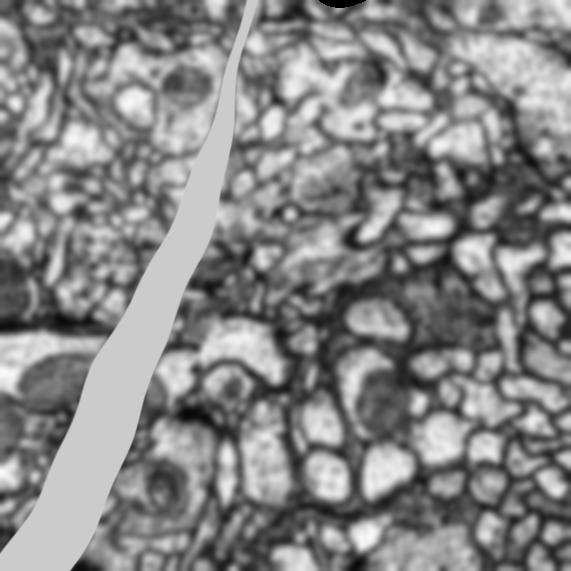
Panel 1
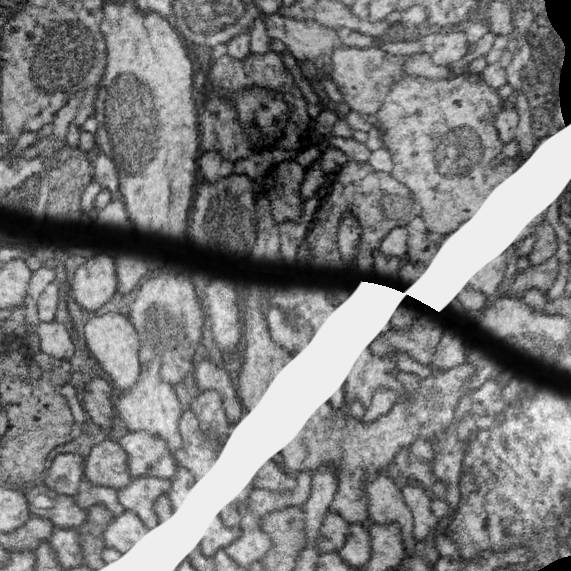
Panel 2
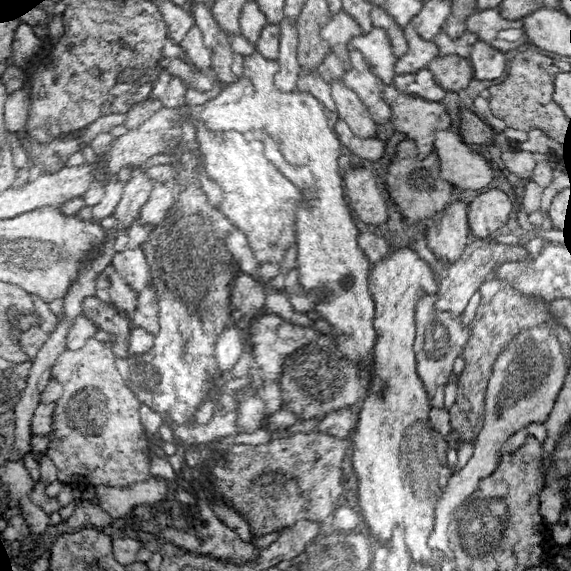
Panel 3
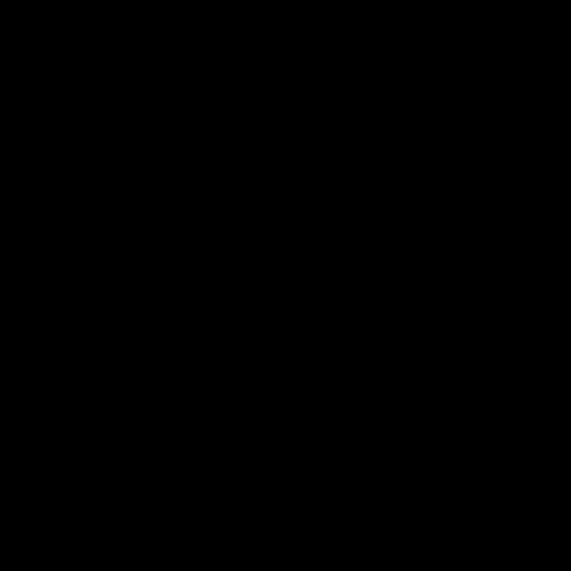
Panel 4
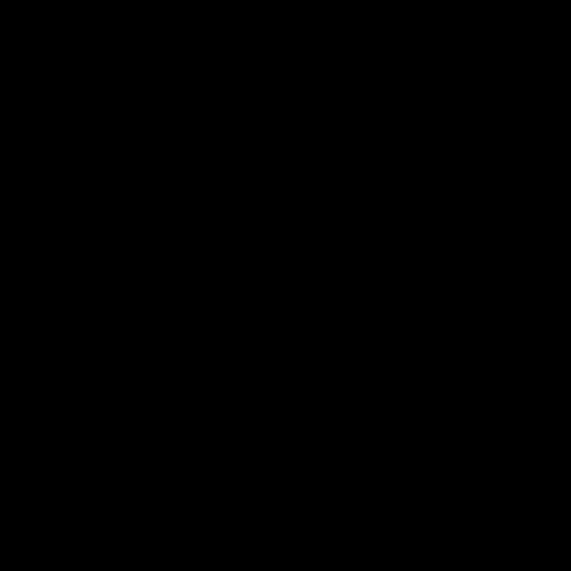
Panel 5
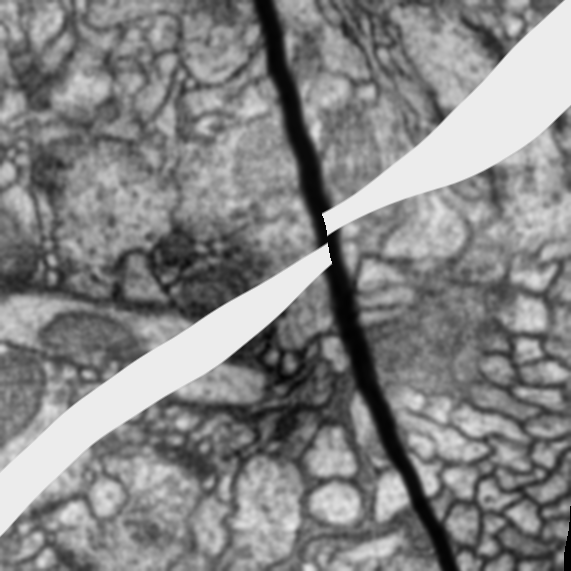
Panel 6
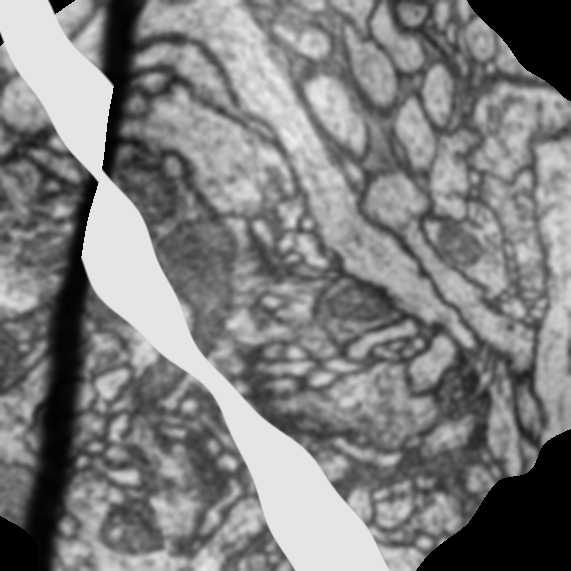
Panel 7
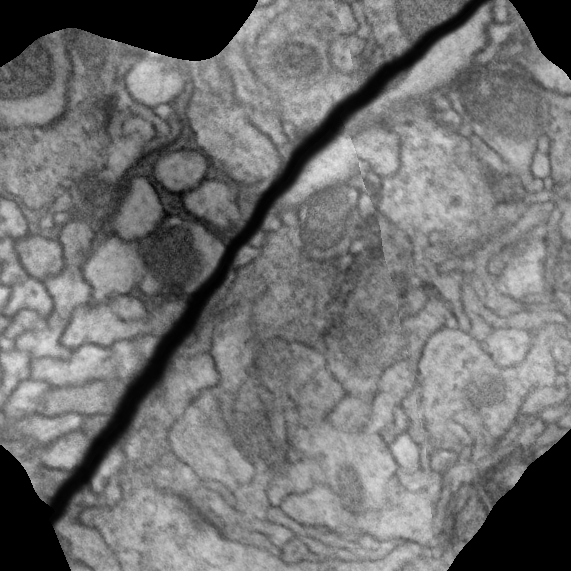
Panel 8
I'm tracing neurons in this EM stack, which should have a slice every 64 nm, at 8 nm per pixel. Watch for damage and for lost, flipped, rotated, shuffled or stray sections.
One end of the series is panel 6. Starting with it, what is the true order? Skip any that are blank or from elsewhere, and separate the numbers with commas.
6, 8, 1, 2, 3, 7

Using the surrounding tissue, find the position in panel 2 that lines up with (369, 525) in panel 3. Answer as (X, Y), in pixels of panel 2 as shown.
(178, 44)

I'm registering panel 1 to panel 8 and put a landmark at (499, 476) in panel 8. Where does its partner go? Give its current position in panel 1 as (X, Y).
(231, 14)

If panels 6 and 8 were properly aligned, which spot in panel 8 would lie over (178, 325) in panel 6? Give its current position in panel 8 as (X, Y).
(330, 168)

